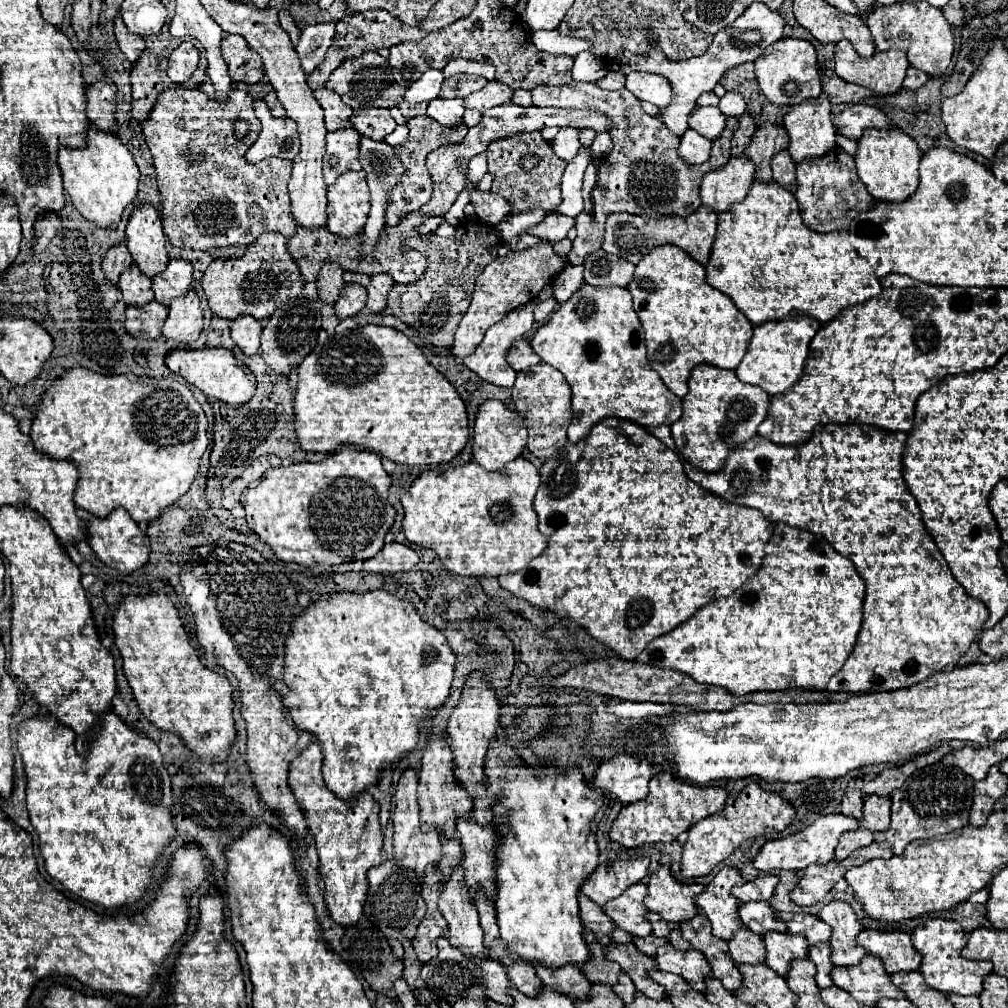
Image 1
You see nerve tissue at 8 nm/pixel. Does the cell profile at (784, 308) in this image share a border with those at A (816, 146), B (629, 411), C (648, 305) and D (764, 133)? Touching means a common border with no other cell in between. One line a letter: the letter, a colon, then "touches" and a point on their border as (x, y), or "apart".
A: apart
B: apart
C: touches (726, 297)
D: touches (763, 180)

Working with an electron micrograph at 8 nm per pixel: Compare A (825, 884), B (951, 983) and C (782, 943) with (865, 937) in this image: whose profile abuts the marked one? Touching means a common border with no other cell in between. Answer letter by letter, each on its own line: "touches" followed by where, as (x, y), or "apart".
A: apart
B: touches (916, 950)
C: apart

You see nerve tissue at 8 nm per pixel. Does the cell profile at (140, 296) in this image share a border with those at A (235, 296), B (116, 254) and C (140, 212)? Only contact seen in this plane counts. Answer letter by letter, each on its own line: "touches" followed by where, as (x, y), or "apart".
A: apart
B: touches (121, 273)
C: touches (142, 272)

